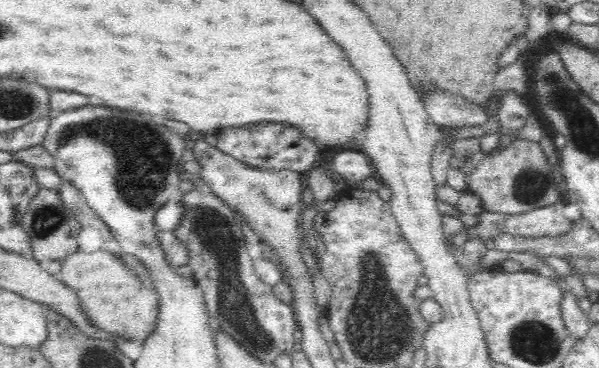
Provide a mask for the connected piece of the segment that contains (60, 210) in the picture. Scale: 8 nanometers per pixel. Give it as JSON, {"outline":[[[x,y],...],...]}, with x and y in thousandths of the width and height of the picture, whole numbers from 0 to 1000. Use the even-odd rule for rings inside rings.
{"outline":[[[70,511],[50,543],[42,579],[32,590],[32,606],[50,647],[50,674],[55,701],[67,715],[73,701],[83,709],[104,709],[119,688],[130,679],[130,633],[134,609],[124,587],[120,568],[104,549],[104,538],[93,516]]]}

